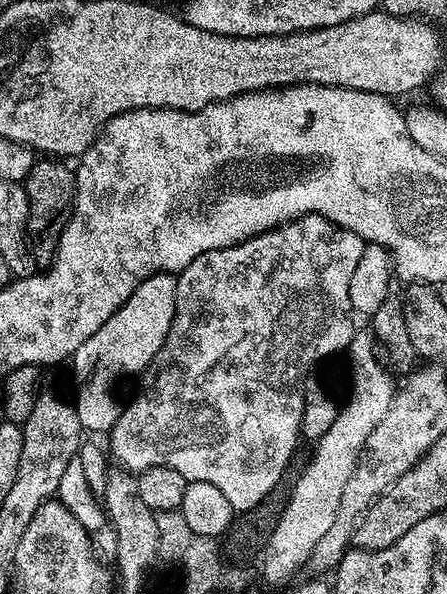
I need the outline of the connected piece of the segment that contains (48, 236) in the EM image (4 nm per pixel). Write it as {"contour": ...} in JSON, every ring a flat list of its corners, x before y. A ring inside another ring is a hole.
{"contour":[[56,158,37,159,30,174,22,182,28,199,28,231,26,235,30,241,32,255,36,257,36,263,40,266,47,266,55,260,60,235,68,224,68,219,72,216,72,205,76,203,76,174,71,167,67,168,64,164,67,163]]}

